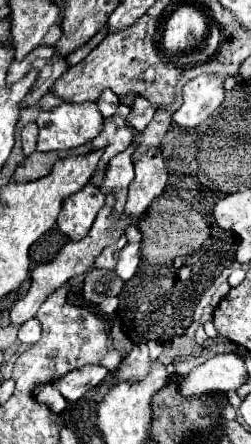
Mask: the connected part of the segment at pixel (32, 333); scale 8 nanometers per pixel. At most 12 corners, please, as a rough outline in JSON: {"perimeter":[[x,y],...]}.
{"perimeter":[[31,318],[17,328],[17,338],[27,344],[41,338],[41,326]]}

